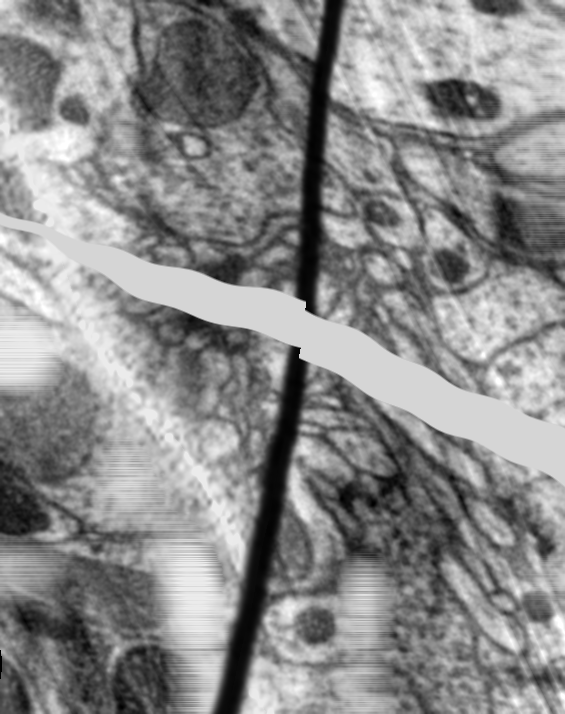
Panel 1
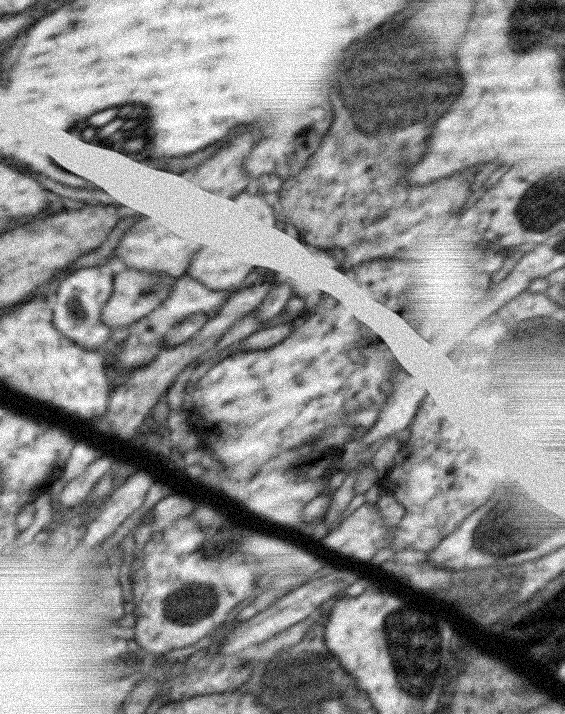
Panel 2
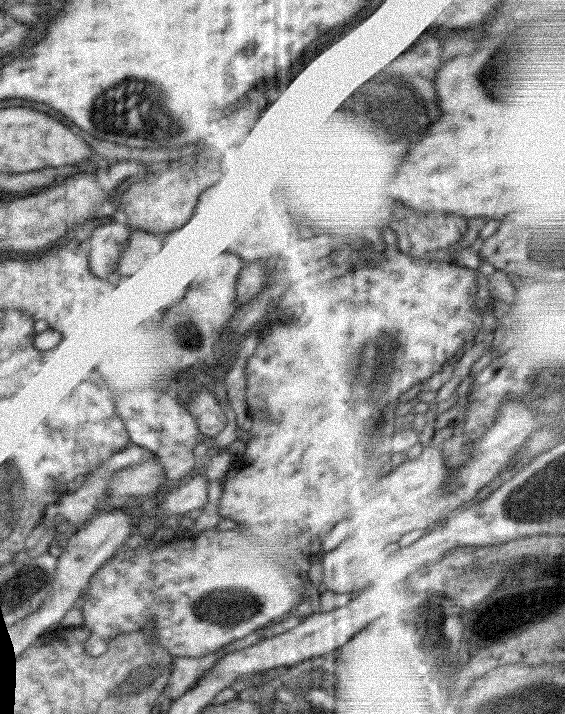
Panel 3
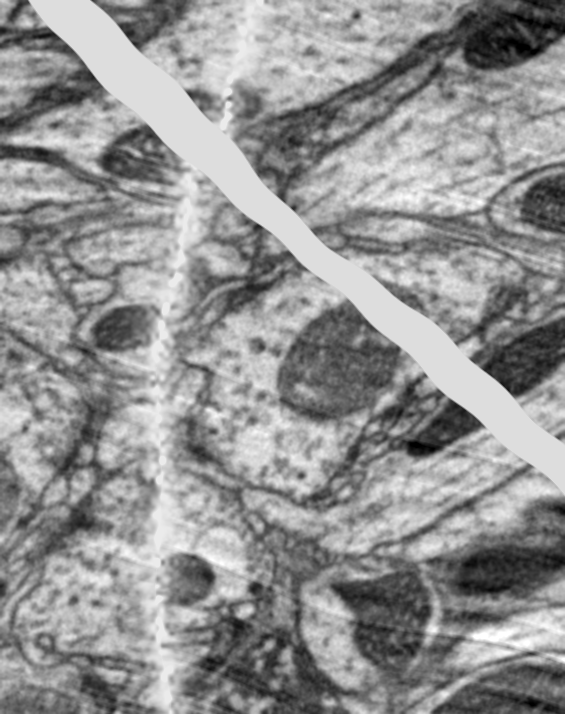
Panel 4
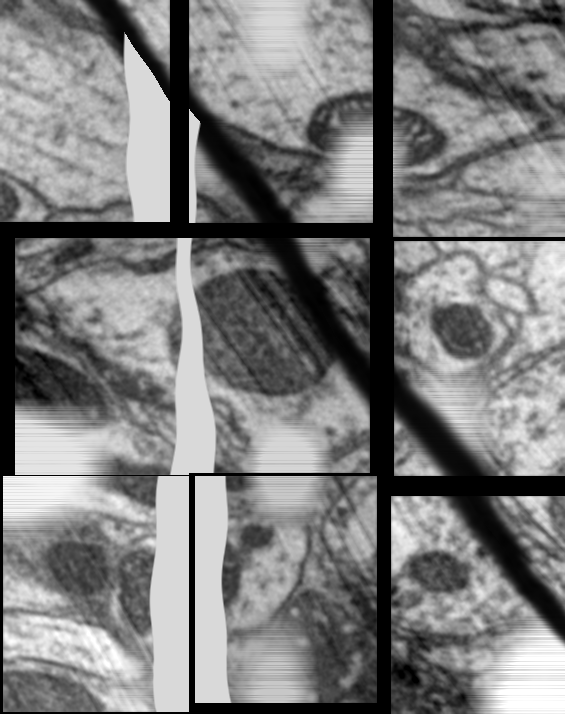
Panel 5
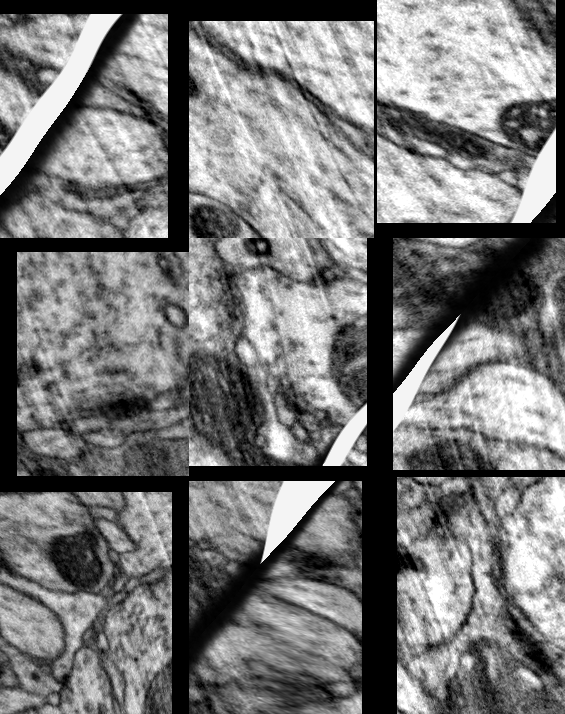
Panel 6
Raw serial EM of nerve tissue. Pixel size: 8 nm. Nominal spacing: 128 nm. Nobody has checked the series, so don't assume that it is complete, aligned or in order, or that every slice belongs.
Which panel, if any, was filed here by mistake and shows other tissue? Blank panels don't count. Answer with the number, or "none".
none

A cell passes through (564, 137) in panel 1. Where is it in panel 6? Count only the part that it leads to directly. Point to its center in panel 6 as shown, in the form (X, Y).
(122, 149)

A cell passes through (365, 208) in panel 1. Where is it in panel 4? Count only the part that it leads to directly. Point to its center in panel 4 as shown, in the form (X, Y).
(88, 291)

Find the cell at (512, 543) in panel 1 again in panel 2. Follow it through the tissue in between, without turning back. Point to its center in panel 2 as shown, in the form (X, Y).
(76, 491)

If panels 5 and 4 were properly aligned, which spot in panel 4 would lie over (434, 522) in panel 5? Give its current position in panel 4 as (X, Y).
(184, 529)

